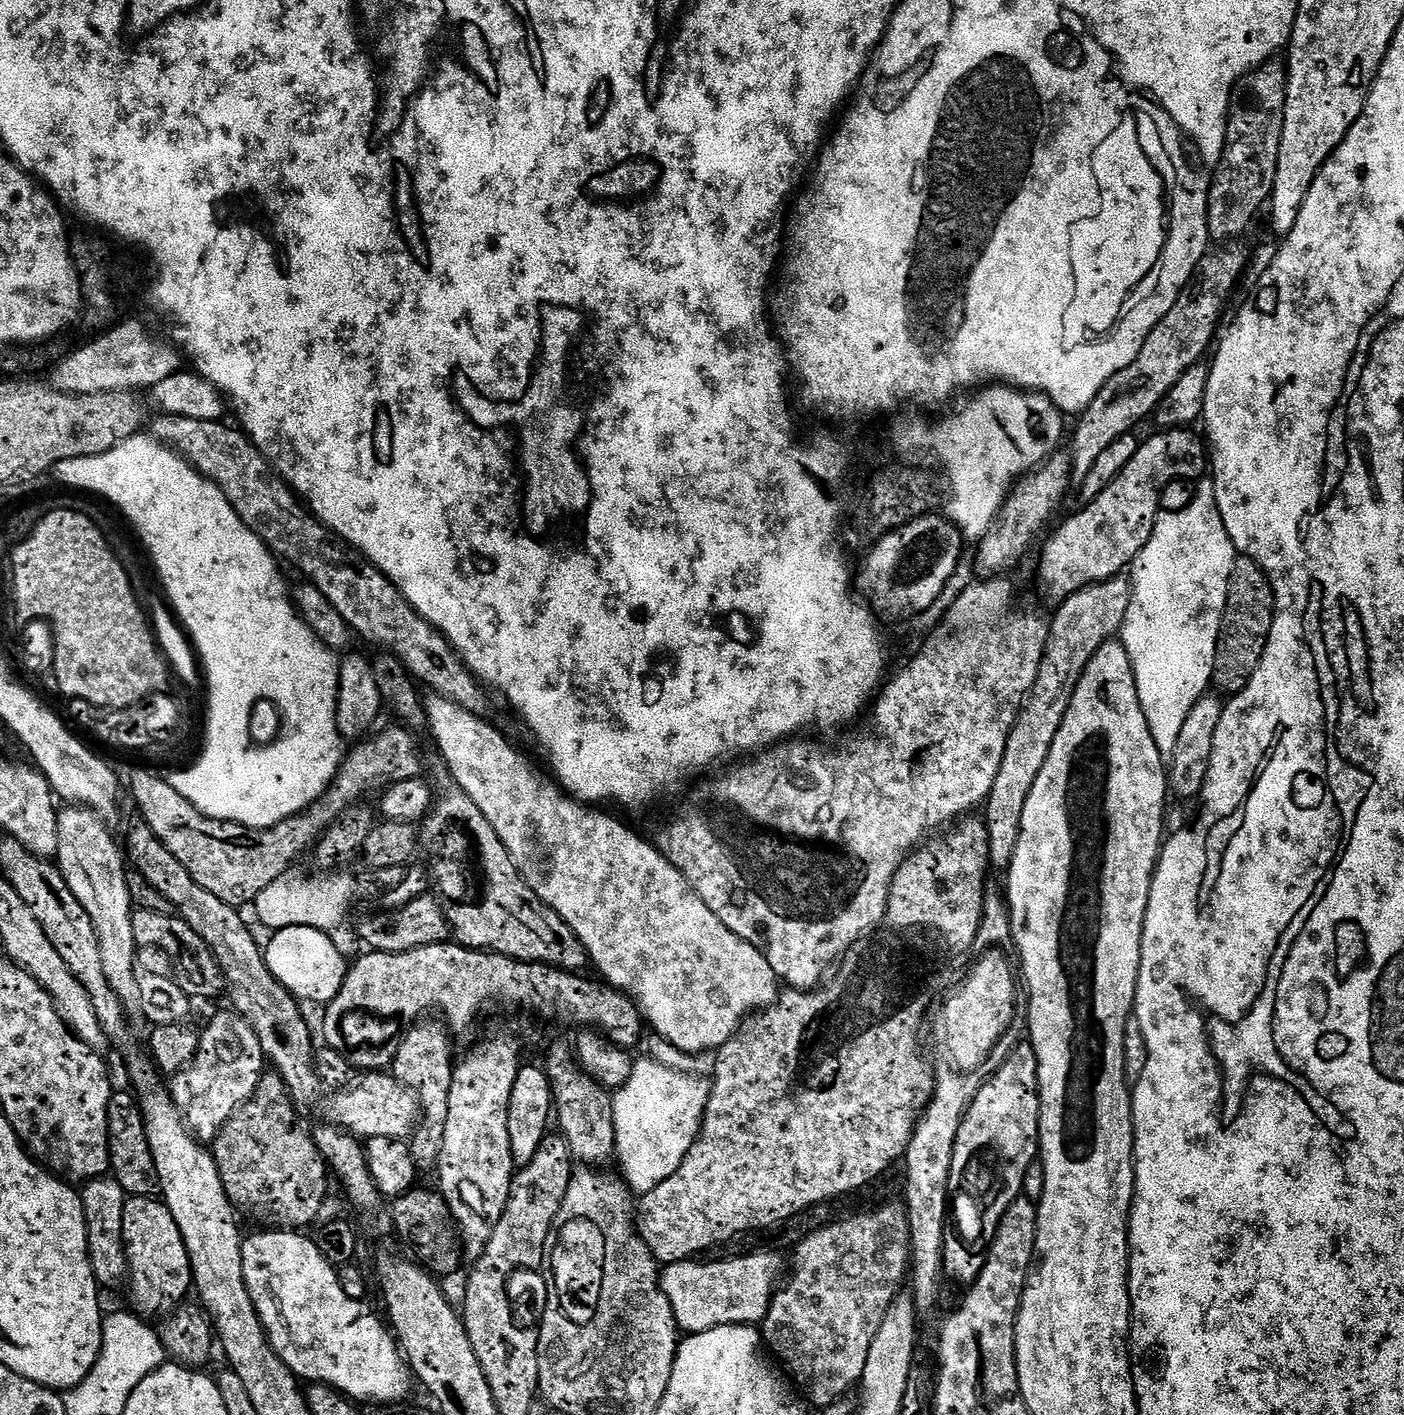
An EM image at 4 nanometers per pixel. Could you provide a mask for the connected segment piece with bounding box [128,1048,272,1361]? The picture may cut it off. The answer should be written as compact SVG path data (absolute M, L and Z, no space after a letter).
M136 1048L129 1050L128 1076L132 1079L131 1087L140 1112L144 1115L146 1138L154 1158L156 1177L160 1179L163 1202L170 1214L174 1214L174 1222L178 1222L178 1230L193 1262L195 1295L200 1295L203 1311L214 1321L214 1332L219 1347L220 1344L224 1347L222 1356L225 1361L268 1360L272 1344L265 1337L260 1315L256 1313L250 1294L244 1289L241 1256L244 1240L236 1225L238 1213L228 1203L222 1178L218 1175L216 1158L189 1132L176 1103L172 1101L169 1085L160 1081L162 1076L155 1063L143 1054Z

